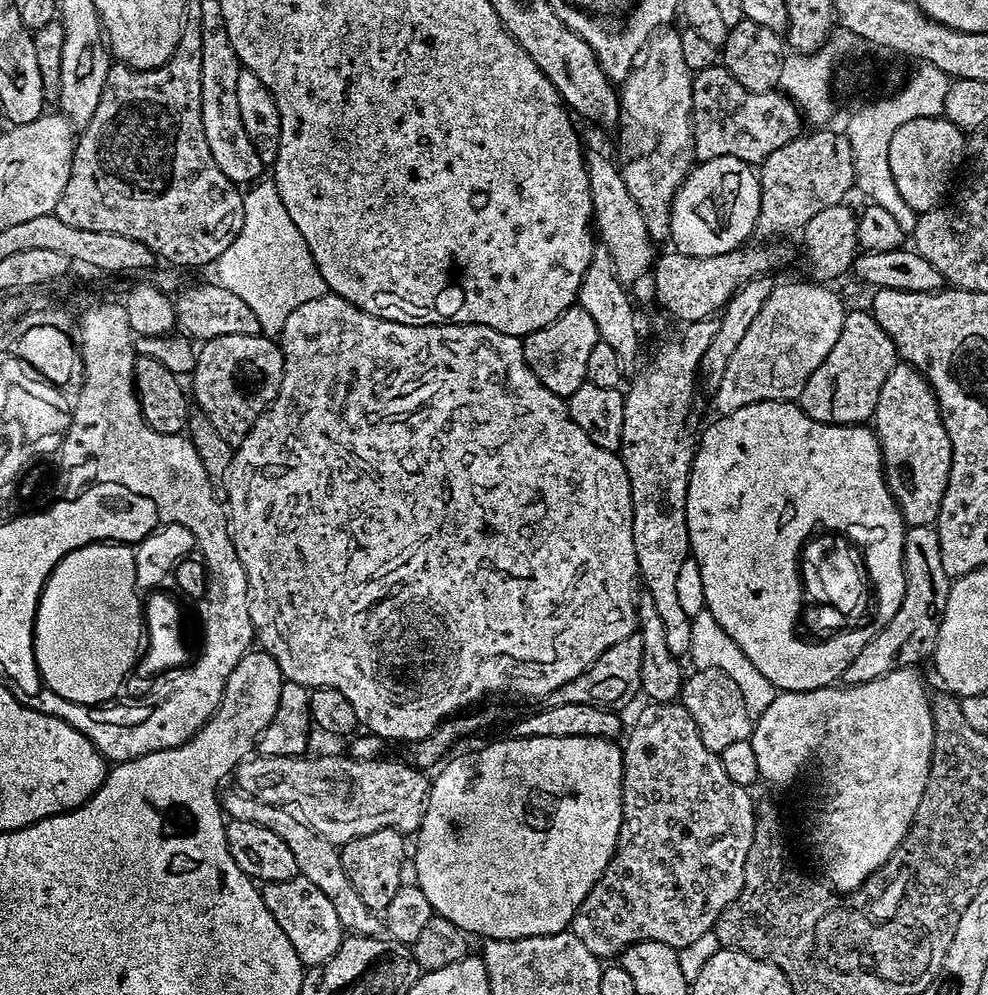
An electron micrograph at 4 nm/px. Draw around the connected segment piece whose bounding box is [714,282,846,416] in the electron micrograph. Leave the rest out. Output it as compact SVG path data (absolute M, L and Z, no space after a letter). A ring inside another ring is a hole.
M777 283L766 306L762 306L750 330L738 342L738 350L734 350L734 358L730 358L730 366L726 366L726 374L722 374L722 382L714 393L720 416L729 416L734 410L742 410L742 406L763 400L799 401L810 374L834 350L834 342L842 334L846 307L839 294L830 292L823 283L807 283Z

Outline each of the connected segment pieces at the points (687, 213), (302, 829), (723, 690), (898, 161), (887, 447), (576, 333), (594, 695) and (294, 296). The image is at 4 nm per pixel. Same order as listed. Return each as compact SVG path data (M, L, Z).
M719 156L713 160L697 163L689 173L672 203L670 218L670 240L675 251L687 256L717 256L733 252L745 243L744 240L757 227L760 219L760 177L754 171L753 165L745 160Z
M239 790L223 793L222 812L228 820L241 820L242 822L254 822L258 826L266 826L266 830L274 830L286 846L290 846L290 854L294 854L296 871L304 876L326 898L330 898L330 903L334 906L334 911L338 914L338 922L342 922L345 933L357 936L380 936L384 932L384 921L377 913L368 908L362 898L354 890L350 878L346 878L346 870L340 861L340 848L332 844L326 838L322 838L312 827L297 818L288 808L275 808L272 804L262 802L250 794L245 794Z
M722 670L693 671L685 679L678 700L690 714L690 718L694 718L694 726L698 726L698 734L702 742L706 742L706 746L712 752L719 754L722 750L726 750L726 746L751 737L754 717L747 713L746 703L743 701L742 692L737 683Z
M923 116L906 122L906 126L898 126L894 130L894 138L890 138L890 174L894 174L894 182L898 186L898 194L906 198L906 202L917 214L928 212L931 208L939 208L949 195L948 187L956 176L956 171L966 160L966 136L958 126L938 116Z
M898 362L878 394L878 406L871 418L884 458L884 480L908 528L935 525L942 498L948 489L952 447L946 434L940 403L925 373L912 364Z
M579 306L567 308L554 322L542 326L538 330L531 332L529 336L523 337L524 357L526 366L554 394L567 398L578 390L578 386L586 383L588 371L586 366L590 363L590 353L593 352L594 346L600 341L598 326L586 310Z
M638 634L627 636L622 642L614 642L578 678L566 682L546 698L547 706L598 706L620 710L623 704L641 695L642 638Z
M261 179L243 193L243 198L242 228L216 260L215 279L254 310L261 326L280 326L298 306L329 295L329 290L302 234L298 234L298 226L290 222L275 183Z

